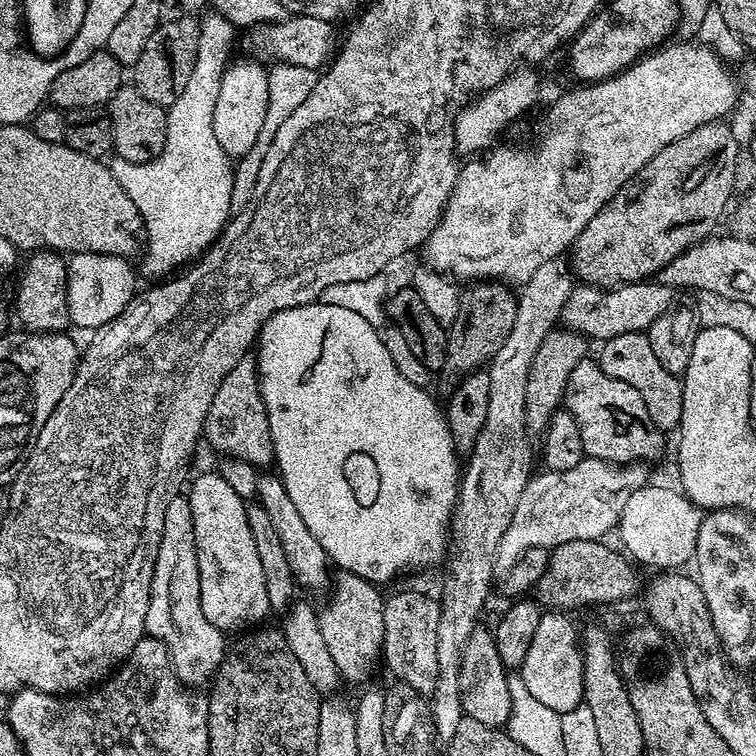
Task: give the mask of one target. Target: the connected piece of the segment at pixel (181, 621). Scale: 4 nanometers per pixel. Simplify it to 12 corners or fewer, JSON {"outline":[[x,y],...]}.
{"outline":[[188,497],[166,506],[144,631],[181,685],[207,685],[225,633],[202,614]]}

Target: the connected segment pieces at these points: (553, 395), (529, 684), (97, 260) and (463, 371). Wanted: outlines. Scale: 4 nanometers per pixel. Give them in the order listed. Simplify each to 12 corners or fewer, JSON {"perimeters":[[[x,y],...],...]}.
{"perimeters":[[[553,328],[526,378],[526,430],[543,437],[589,341]],[[548,610],[518,675],[550,710],[584,699],[571,615]],[[73,253],[67,316],[99,330],[135,299],[125,257]],[[498,280],[461,291],[445,373],[463,378],[498,354],[518,314]]]}

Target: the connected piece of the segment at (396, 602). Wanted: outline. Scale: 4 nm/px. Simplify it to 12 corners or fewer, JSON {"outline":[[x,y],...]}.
{"outline":[[439,599],[384,602],[383,663],[431,697],[438,682]]}

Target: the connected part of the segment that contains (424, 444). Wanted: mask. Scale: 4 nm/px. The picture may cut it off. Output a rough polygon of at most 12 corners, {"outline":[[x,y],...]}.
{"outline":[[275,312],[275,471],[337,569],[450,548],[447,415],[377,325]]}

